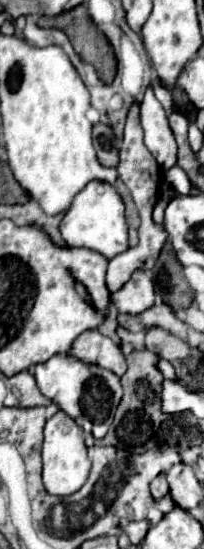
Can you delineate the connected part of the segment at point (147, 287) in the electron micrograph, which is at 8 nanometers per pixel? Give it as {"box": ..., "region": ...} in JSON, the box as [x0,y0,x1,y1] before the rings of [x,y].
{"box":[111,270,155,314],"region":[[[137,270],[129,282],[111,294],[111,302],[117,306],[119,312],[125,314],[139,314],[153,306],[155,288],[153,288],[153,274],[149,270]]]}

